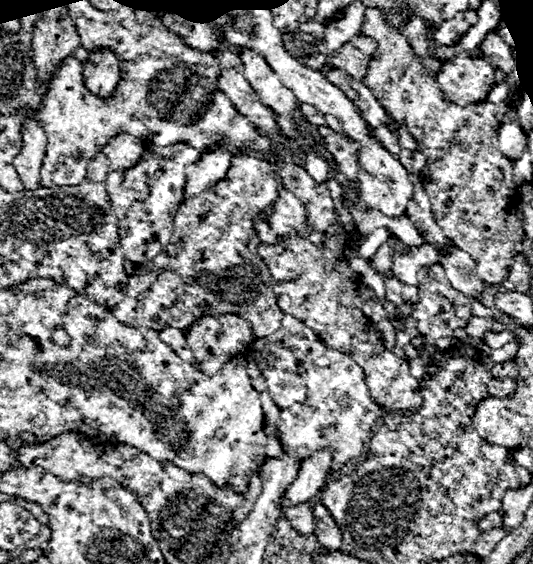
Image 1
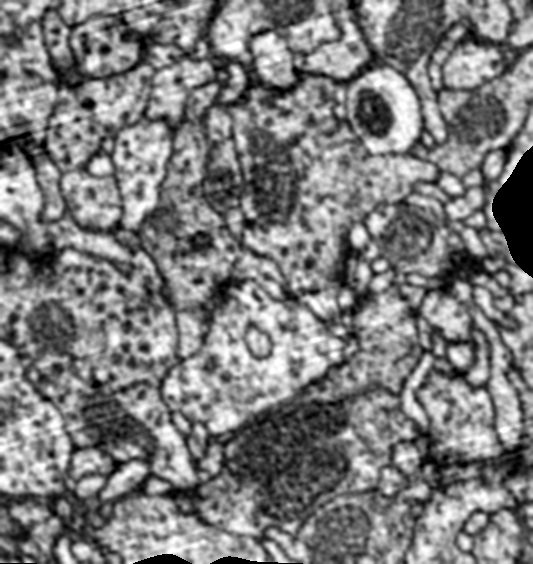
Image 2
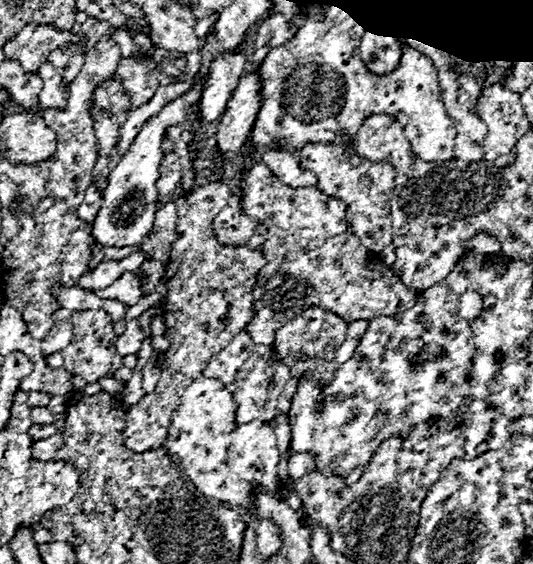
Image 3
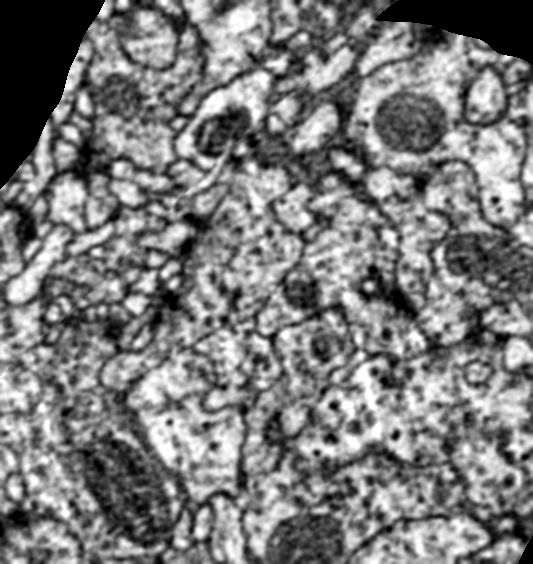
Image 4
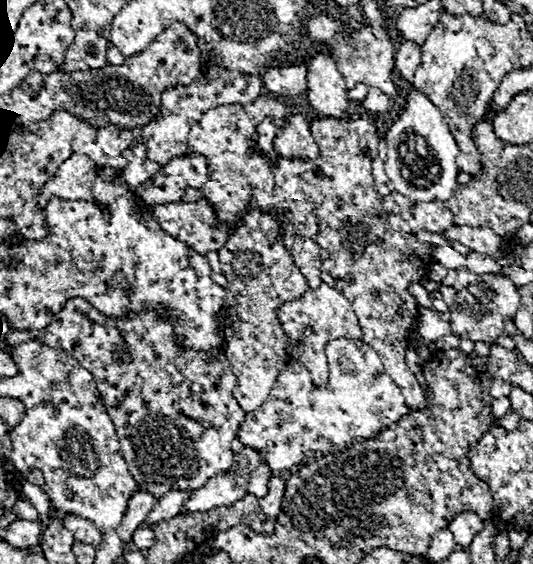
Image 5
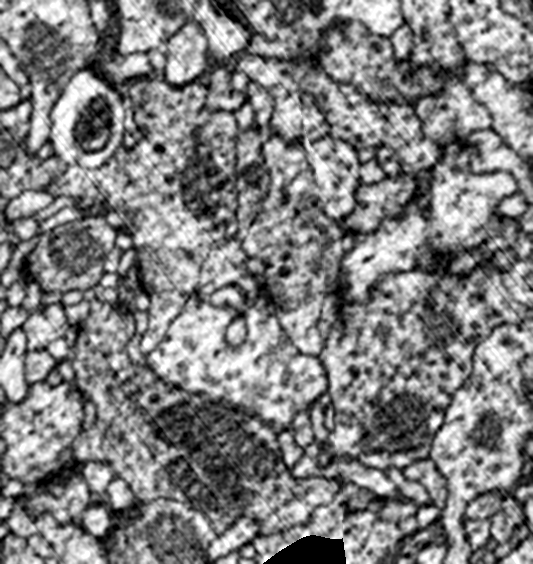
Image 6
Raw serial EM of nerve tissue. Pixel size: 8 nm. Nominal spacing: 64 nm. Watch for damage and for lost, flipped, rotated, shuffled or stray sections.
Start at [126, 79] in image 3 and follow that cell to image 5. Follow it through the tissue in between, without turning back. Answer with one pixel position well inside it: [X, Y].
[417, 25]

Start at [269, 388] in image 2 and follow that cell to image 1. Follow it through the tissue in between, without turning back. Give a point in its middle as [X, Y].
[339, 413]

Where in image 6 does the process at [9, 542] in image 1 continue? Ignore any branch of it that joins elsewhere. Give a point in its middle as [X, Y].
[478, 449]

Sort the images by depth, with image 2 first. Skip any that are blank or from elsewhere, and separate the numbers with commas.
2, 6, 5, 4, 3, 1

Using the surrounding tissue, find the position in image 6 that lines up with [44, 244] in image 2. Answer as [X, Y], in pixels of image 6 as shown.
[439, 246]

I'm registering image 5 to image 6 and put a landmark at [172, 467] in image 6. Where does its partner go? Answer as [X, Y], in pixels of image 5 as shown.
[390, 516]

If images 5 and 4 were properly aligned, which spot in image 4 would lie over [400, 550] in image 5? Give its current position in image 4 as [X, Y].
[48, 512]

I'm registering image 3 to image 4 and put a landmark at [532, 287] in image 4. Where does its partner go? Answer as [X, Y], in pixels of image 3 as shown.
[491, 201]

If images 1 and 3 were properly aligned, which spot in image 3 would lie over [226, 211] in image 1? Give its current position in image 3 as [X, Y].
[284, 218]

